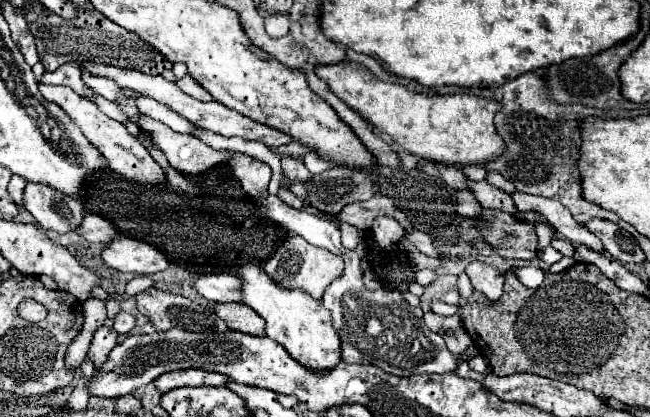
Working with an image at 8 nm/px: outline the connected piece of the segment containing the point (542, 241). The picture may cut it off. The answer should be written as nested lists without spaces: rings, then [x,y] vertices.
[[[539,224],[539,226],[535,226],[535,228],[537,228],[537,236],[539,236],[539,244],[537,244],[537,252],[543,252],[543,250],[545,250],[545,248],[547,248],[549,244],[551,244],[551,240],[553,240],[555,236],[553,236],[553,232],[551,232],[551,230],[547,228],[547,226],[543,228],[543,226]]]

